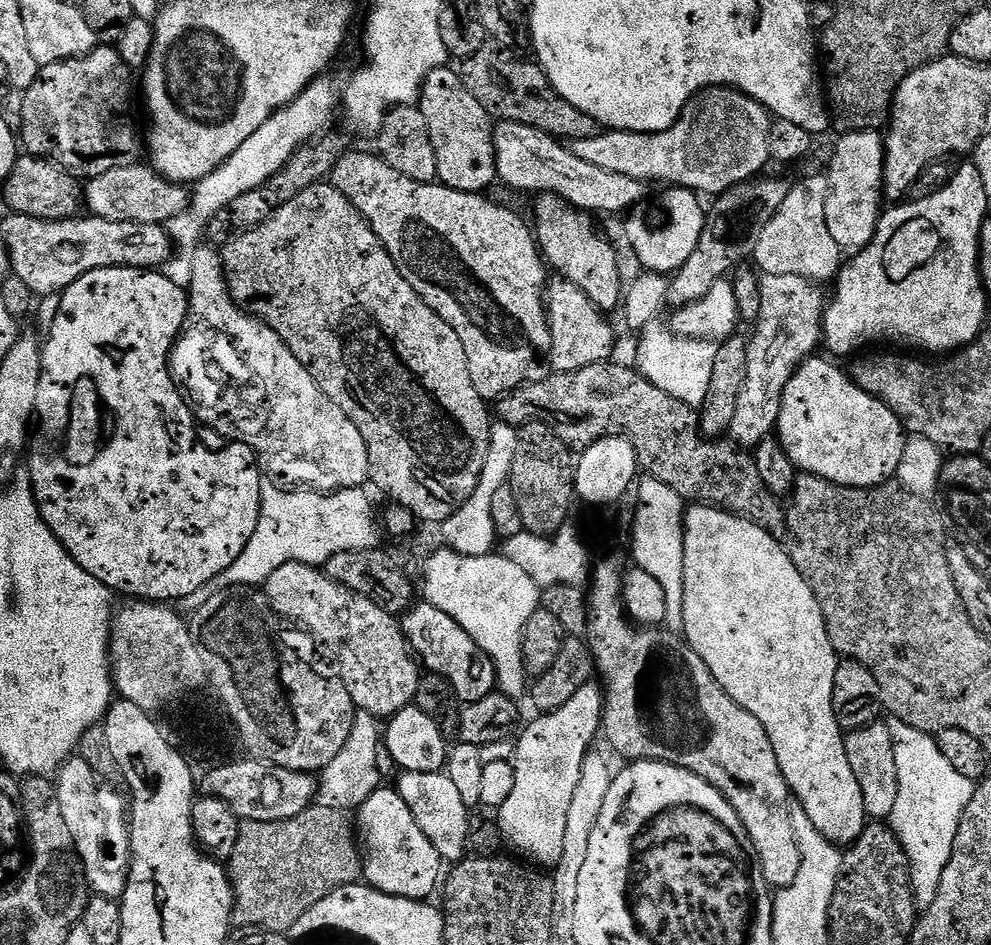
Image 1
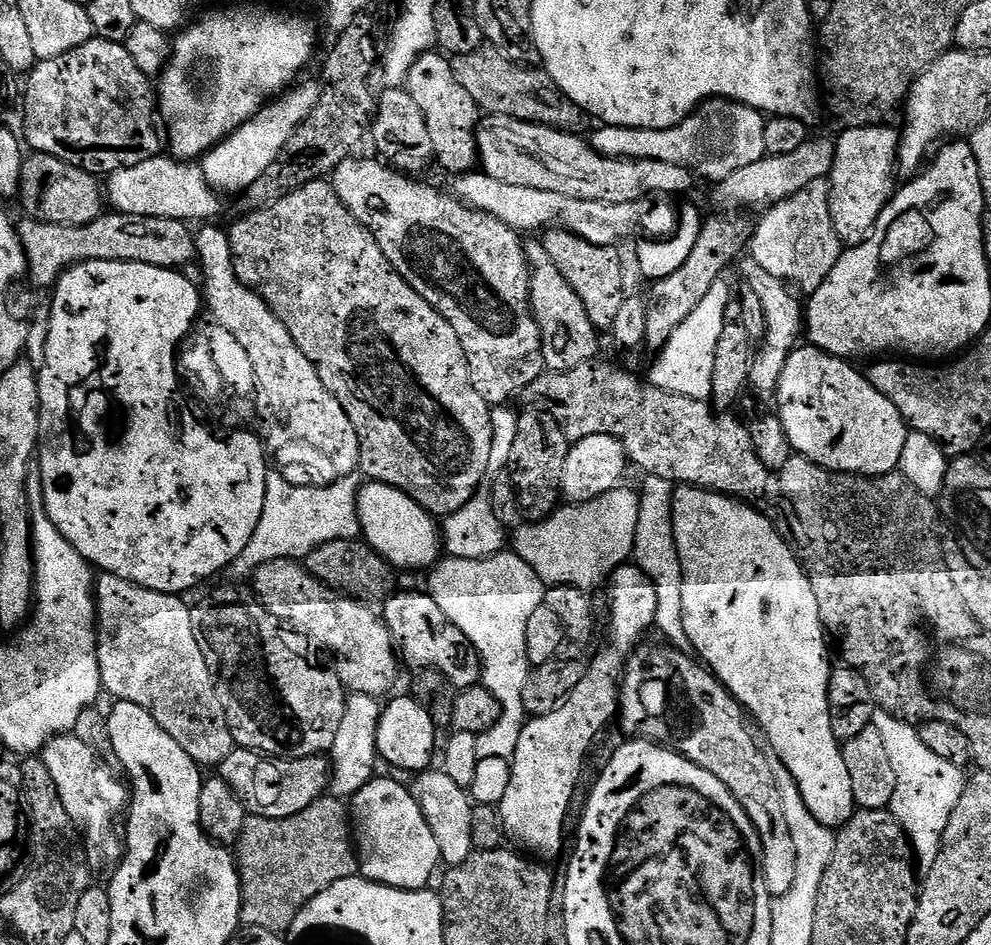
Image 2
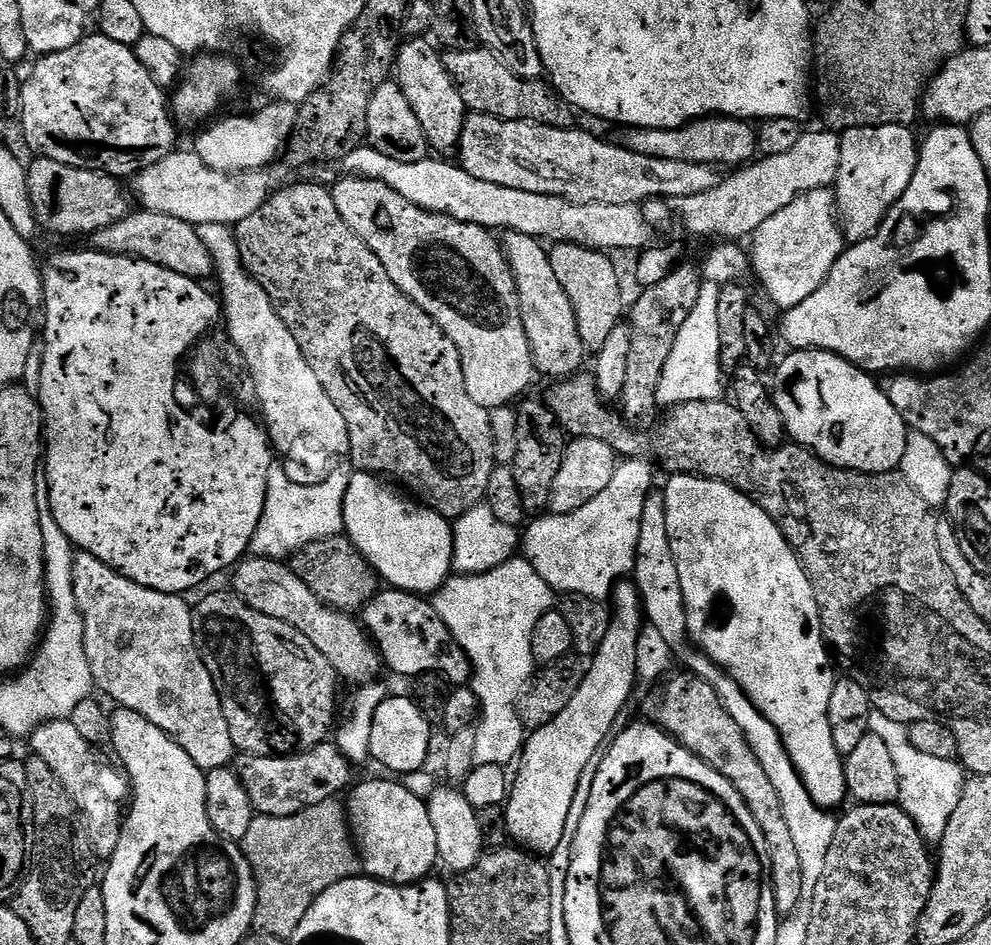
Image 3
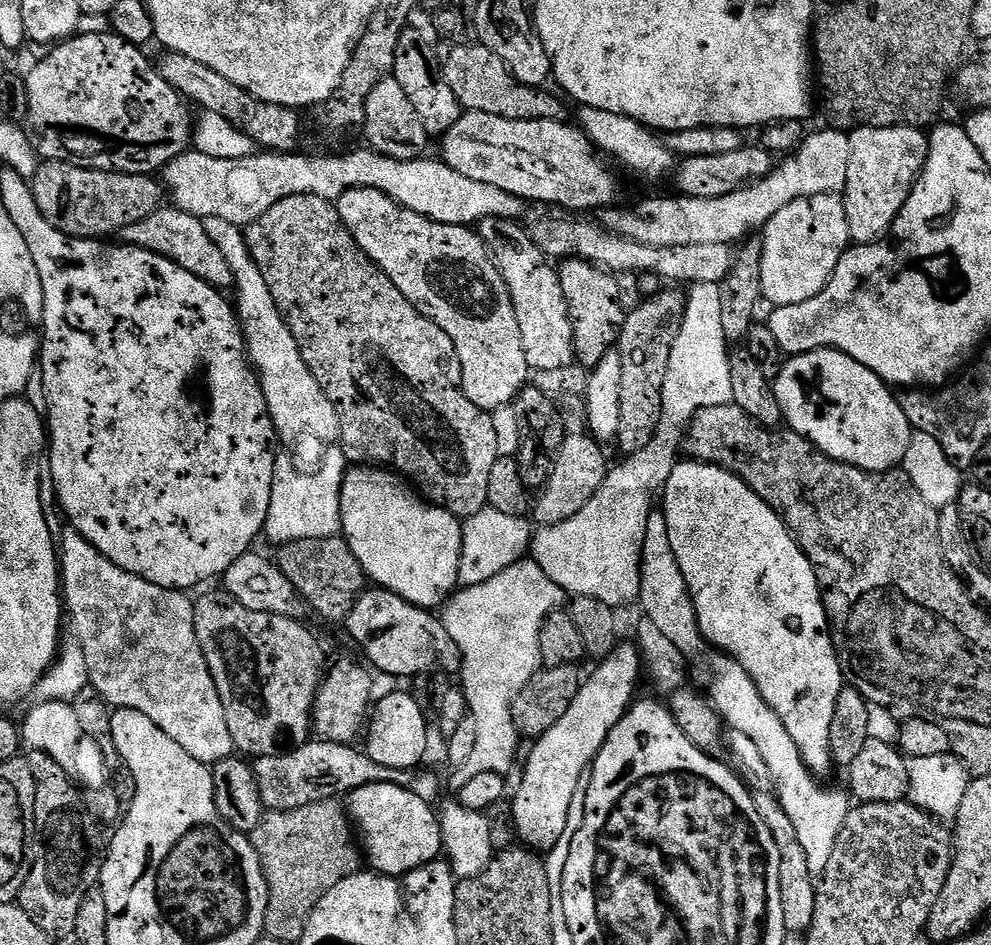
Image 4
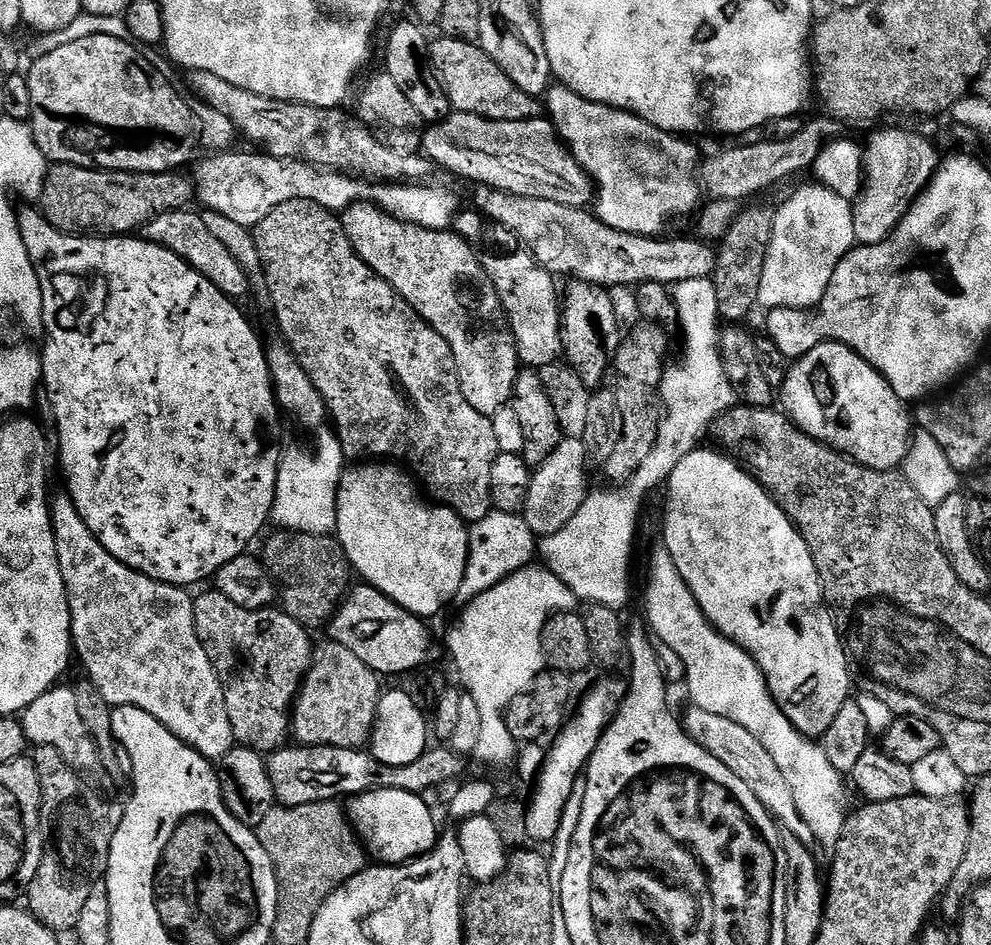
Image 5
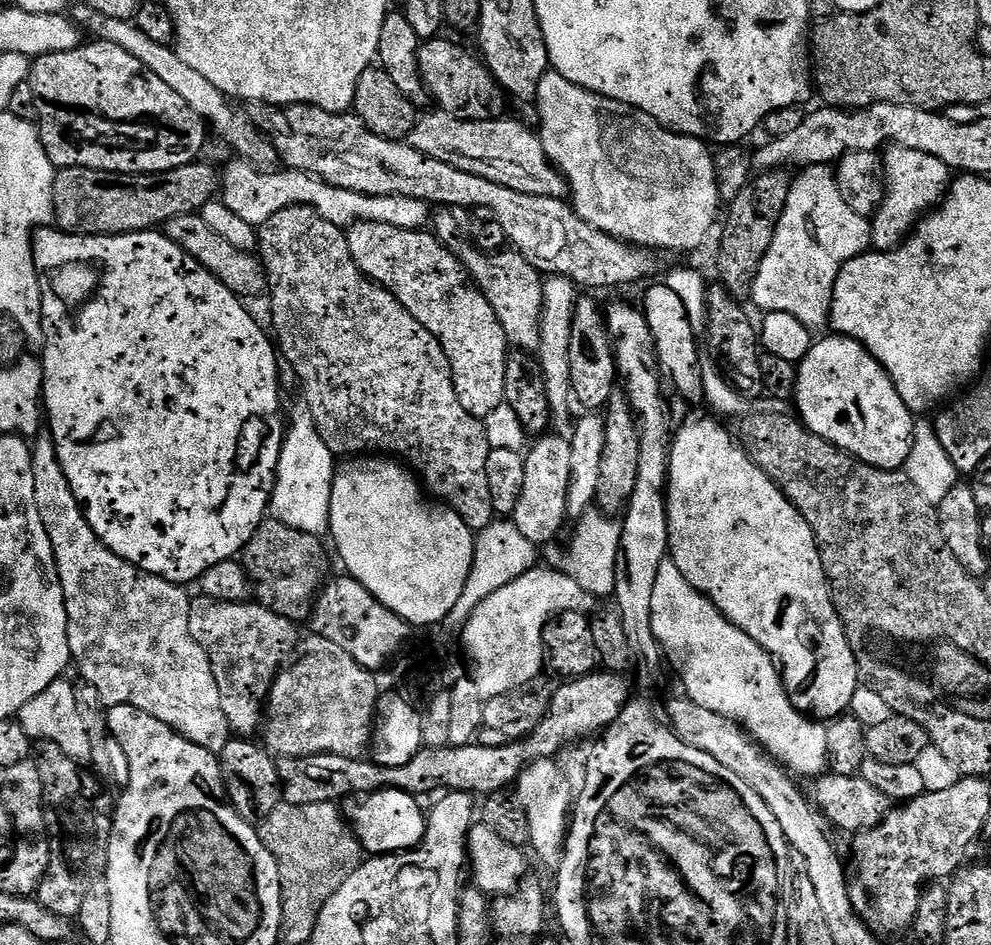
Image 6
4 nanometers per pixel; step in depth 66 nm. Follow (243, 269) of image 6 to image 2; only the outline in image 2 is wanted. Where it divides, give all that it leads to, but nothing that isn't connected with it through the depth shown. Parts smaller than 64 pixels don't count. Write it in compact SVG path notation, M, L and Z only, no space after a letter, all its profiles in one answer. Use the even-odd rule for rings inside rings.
M109 211L86 226L54 226L31 218L21 221L18 235L24 257L28 259L26 276L37 289L51 289L67 268L82 262L138 262L146 266L184 270L188 263L196 260L193 229L188 229L191 227L182 220L142 218Z

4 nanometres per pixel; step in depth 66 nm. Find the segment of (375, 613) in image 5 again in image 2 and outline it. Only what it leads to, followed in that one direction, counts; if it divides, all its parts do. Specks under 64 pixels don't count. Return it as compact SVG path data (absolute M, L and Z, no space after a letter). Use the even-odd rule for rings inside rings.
M397 591L382 604L382 615L390 630L392 640L396 644L397 653L405 665L412 670L431 670L442 673L453 688L463 690L477 687L482 680L480 656L471 644L466 634L438 610L438 602L427 591L403 592Z

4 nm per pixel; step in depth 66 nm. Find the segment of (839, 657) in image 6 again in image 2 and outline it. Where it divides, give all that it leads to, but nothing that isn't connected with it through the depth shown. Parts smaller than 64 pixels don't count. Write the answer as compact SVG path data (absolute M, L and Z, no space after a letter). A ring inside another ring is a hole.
M680 486L672 494L672 521L674 522L674 542L680 559L680 601L682 602L682 626L686 626L686 638L691 651L706 665L709 672L728 689L740 707L753 721L760 723L764 731L763 739L768 739L767 747L772 747L771 755L779 763L786 766L786 770L794 778L798 790L802 794L802 802L806 802L806 810L822 822L822 826L839 830L847 824L852 815L858 810L854 796L854 785L850 782L850 770L846 770L846 758L841 741L837 740L834 730L830 726L830 702L828 701L828 683L832 677L833 665L828 664L828 644L824 623L820 621L818 598L814 598L814 590L804 573L804 567L796 558L796 553L788 545L787 540L776 531L775 524L763 511L753 505L734 500L730 496L723 496L720 492L705 492L702 488Z

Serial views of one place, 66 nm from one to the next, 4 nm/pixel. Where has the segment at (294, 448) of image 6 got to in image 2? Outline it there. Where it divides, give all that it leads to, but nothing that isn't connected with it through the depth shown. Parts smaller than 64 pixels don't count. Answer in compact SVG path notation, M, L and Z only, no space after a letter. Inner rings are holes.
M269 471L266 478L266 502L254 538L242 550L232 565L231 575L251 577L256 569L272 560L294 560L308 557L315 548L335 540L354 540L361 535L356 513L356 497L362 487L355 475L342 478L336 484L305 486L291 484L283 471Z

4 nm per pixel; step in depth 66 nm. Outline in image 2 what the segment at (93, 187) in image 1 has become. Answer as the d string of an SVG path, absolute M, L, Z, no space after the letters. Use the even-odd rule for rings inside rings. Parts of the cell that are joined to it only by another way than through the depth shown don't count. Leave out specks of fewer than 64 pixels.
M161 154L150 158L146 162L138 162L138 166L130 166L126 170L118 170L107 177L106 180L106 200L110 205L111 211L121 212L122 214L134 214L135 216L141 216L142 218L170 218L171 220L182 220L185 222L193 222L192 220L204 220L200 222L208 222L211 216L216 216L220 212L220 200L222 200L221 193L217 192L215 188L206 182L204 177L203 167L196 162L185 162L183 160L177 160L168 154Z

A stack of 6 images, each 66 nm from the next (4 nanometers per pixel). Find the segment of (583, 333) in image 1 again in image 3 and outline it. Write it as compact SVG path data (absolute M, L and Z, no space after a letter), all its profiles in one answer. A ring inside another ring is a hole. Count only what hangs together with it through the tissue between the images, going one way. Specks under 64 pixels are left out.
M504 232L502 236L504 257L516 279L522 326L526 326L535 371L544 376L571 378L581 371L580 363L586 357L586 349L578 330L574 306L570 306L566 290L562 290L554 274L554 266L550 266L549 249L543 246L537 237L530 234Z

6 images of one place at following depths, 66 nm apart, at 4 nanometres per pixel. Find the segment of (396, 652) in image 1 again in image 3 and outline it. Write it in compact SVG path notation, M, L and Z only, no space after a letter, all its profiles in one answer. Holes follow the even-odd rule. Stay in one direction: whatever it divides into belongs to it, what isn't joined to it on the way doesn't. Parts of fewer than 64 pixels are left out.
M249 555L235 565L231 573L231 587L251 608L258 610L258 614L270 614L270 618L278 618L278 622L286 622L294 626L294 630L306 634L306 638L318 646L326 662L334 666L341 681L349 680L355 686L373 683L379 677L376 675L381 668L380 652L363 623L355 615L339 612L337 608L323 604L318 594L314 594L314 590L310 590L310 586L298 578L295 567L288 565L287 568L286 565L284 560Z

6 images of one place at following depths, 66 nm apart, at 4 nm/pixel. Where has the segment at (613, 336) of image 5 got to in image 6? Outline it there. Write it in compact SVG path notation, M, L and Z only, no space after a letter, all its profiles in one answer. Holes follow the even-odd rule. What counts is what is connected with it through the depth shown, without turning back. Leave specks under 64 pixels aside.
M584 294L577 299L576 309L574 310L574 322L572 323L572 338L570 340L570 382L572 383L572 395L576 402L580 402L584 410L604 410L607 409L611 402L611 396L618 388L618 373L616 371L616 354L612 347L612 335L608 332L608 322L602 308L599 308L594 301L591 300L591 295Z

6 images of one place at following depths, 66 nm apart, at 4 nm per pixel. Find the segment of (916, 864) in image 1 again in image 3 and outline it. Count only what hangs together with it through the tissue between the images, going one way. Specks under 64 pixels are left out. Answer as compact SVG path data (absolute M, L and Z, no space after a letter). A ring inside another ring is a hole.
M873 710L870 714L869 733L882 742L890 750L890 758L894 758L894 770L898 770L900 783L900 809L918 826L924 839L929 842L938 842L946 834L946 826L950 822L950 814L958 810L958 802L964 793L966 772L956 760L934 758L931 754L922 754L910 742L907 727L894 718L886 718L886 714Z

